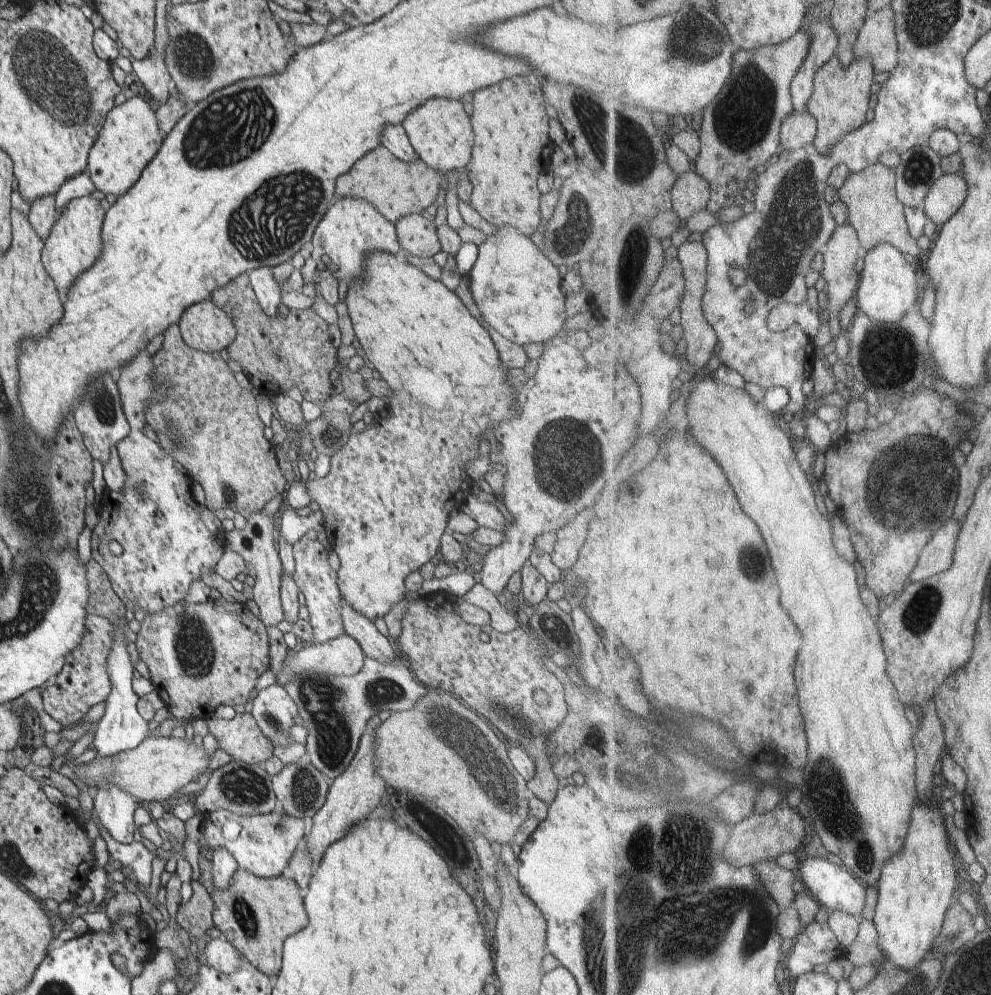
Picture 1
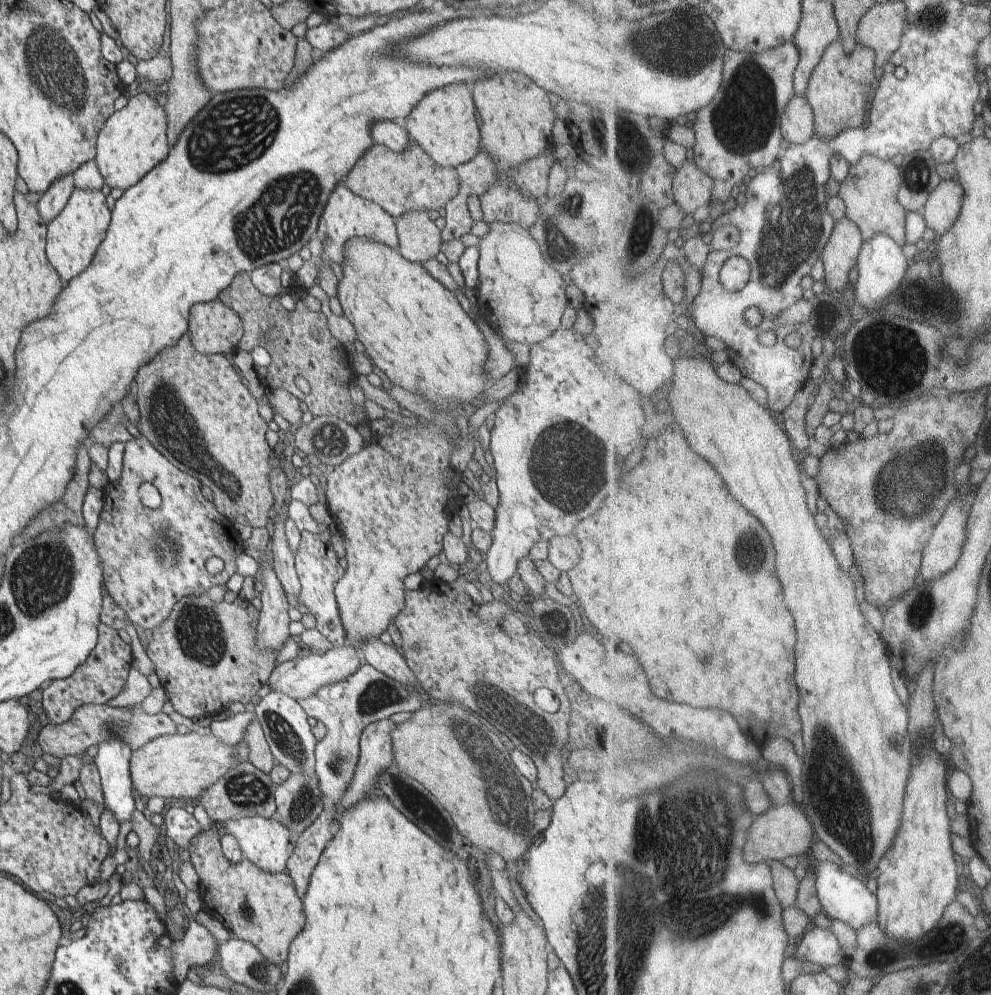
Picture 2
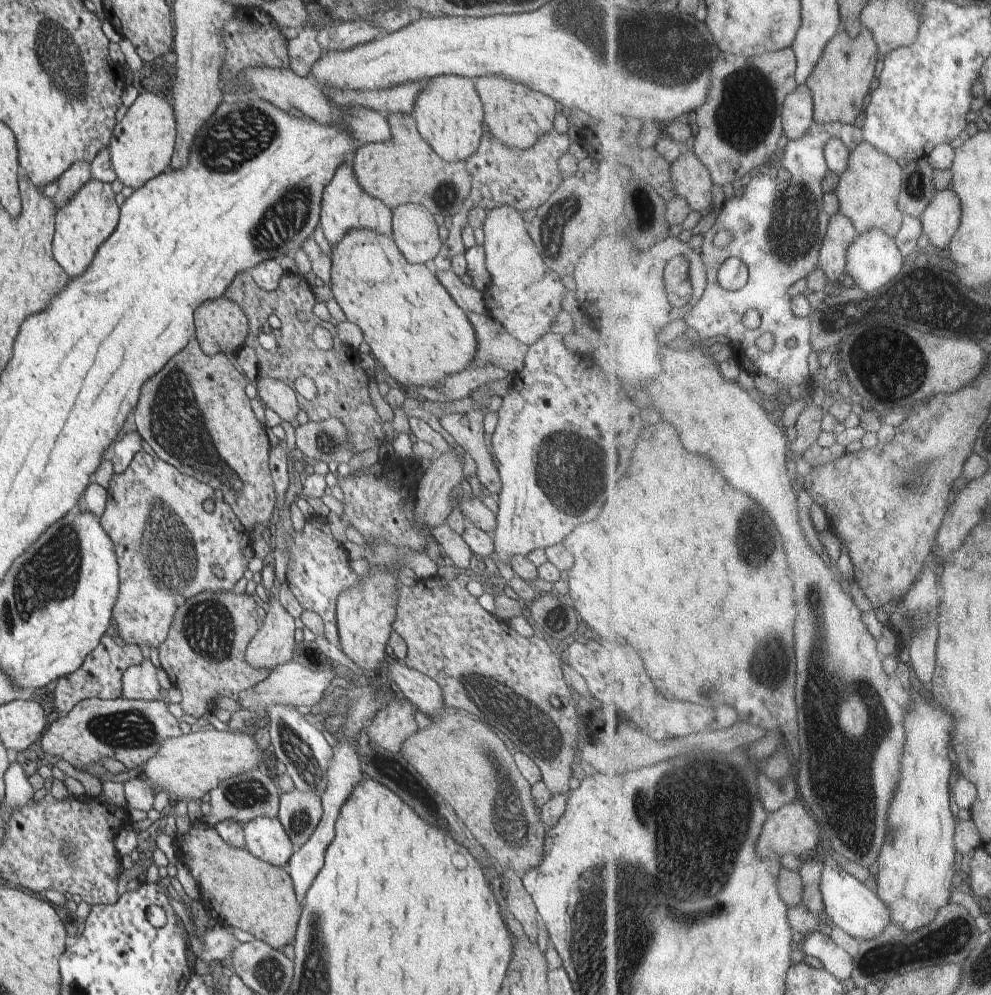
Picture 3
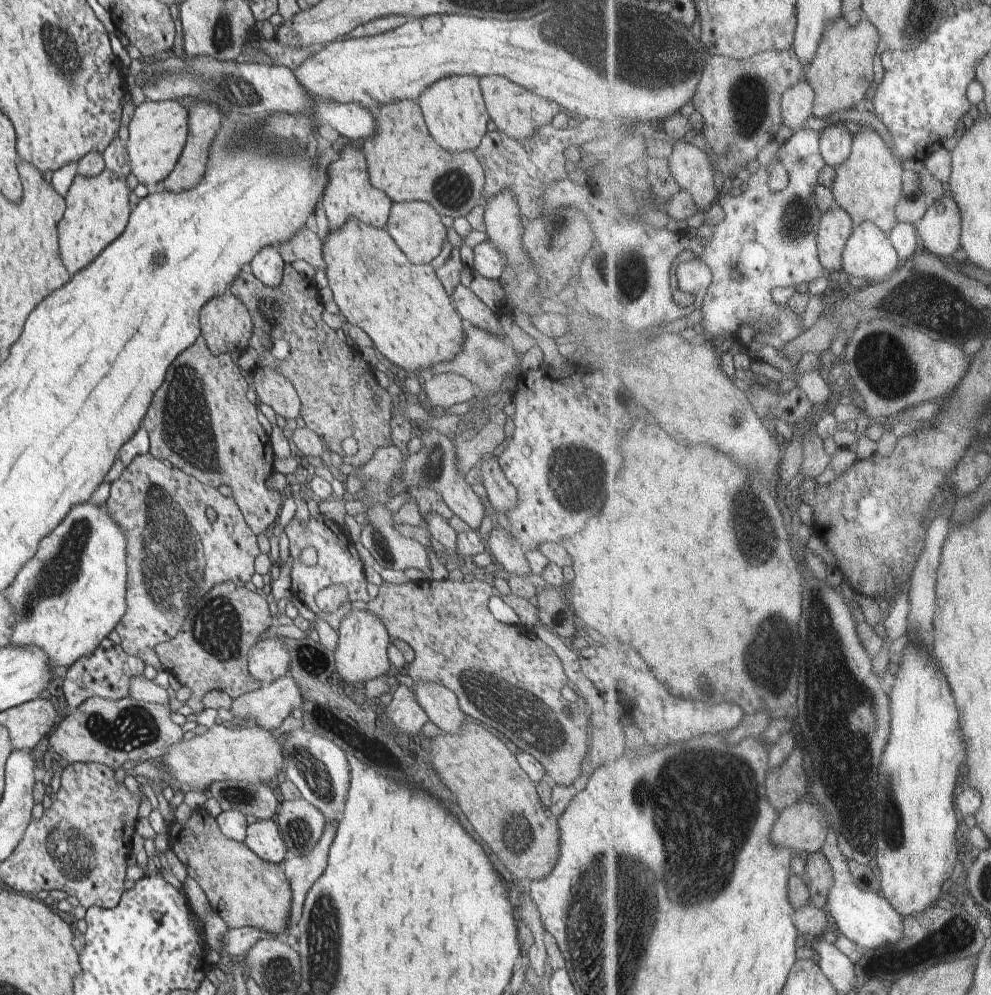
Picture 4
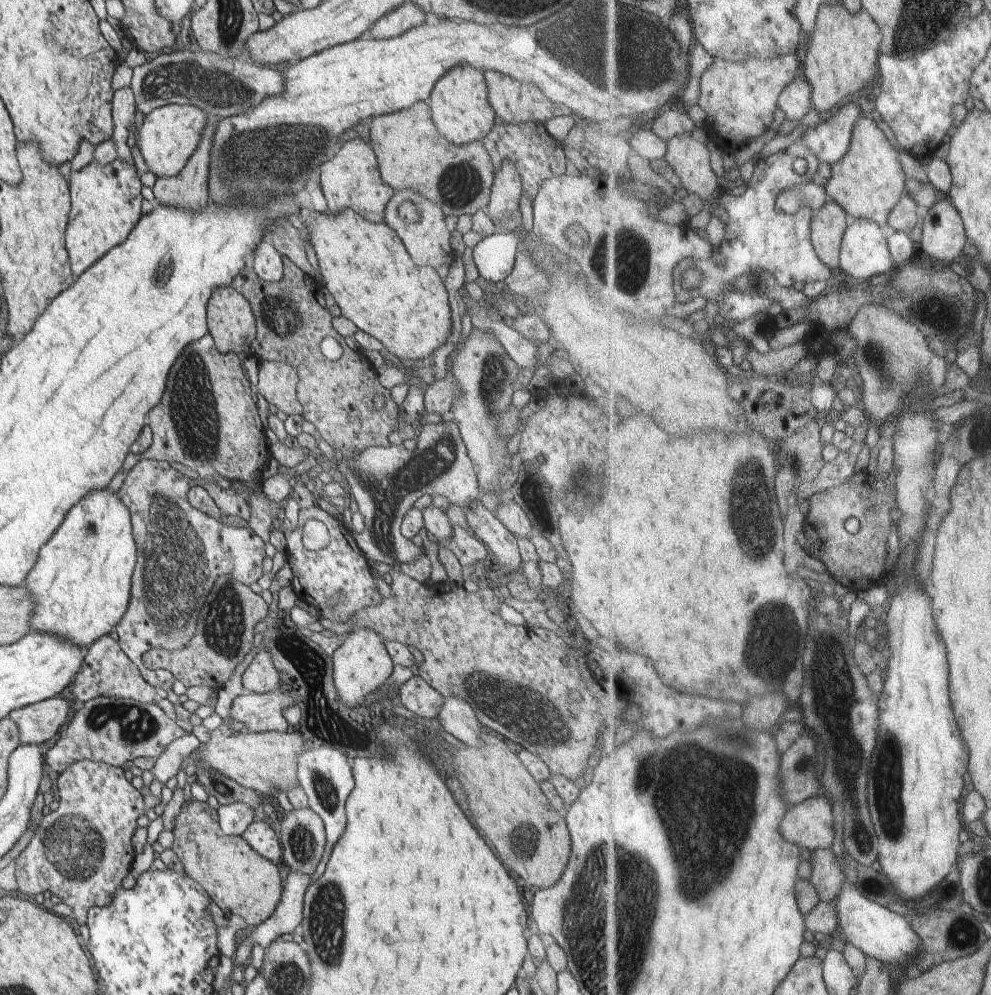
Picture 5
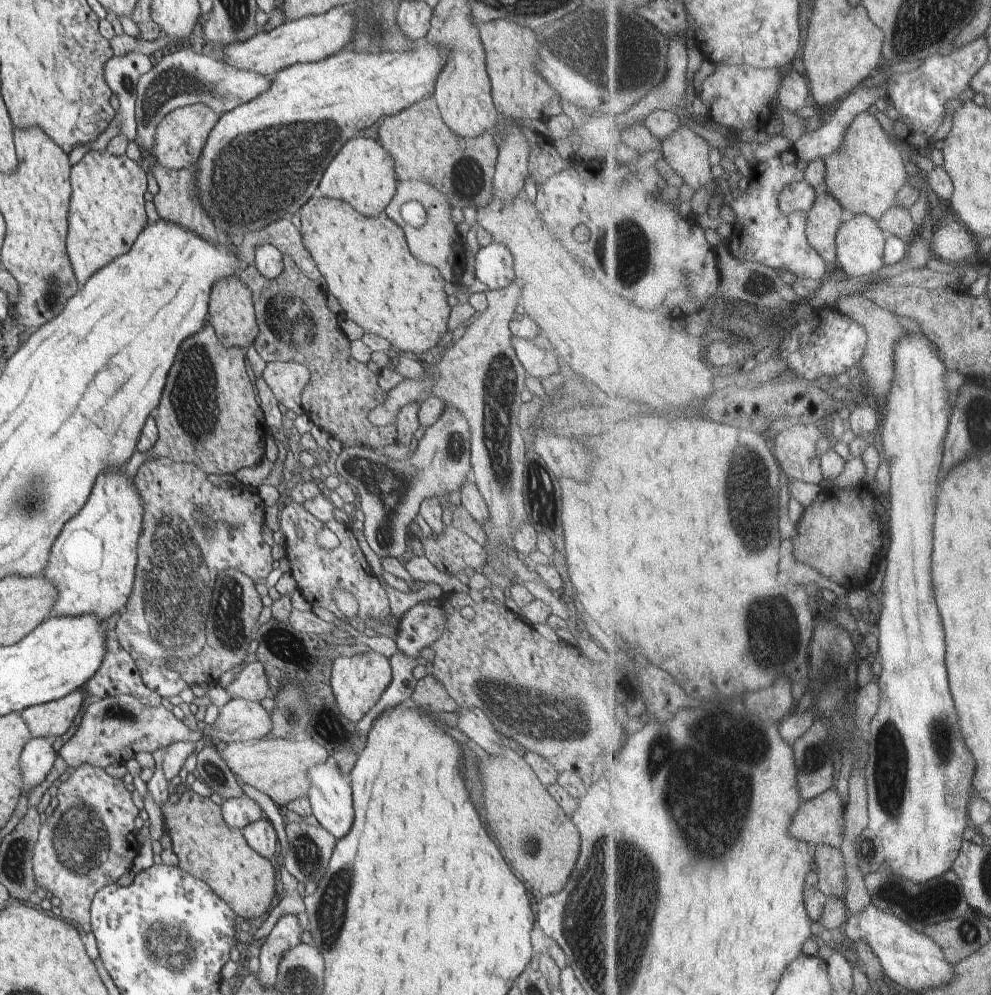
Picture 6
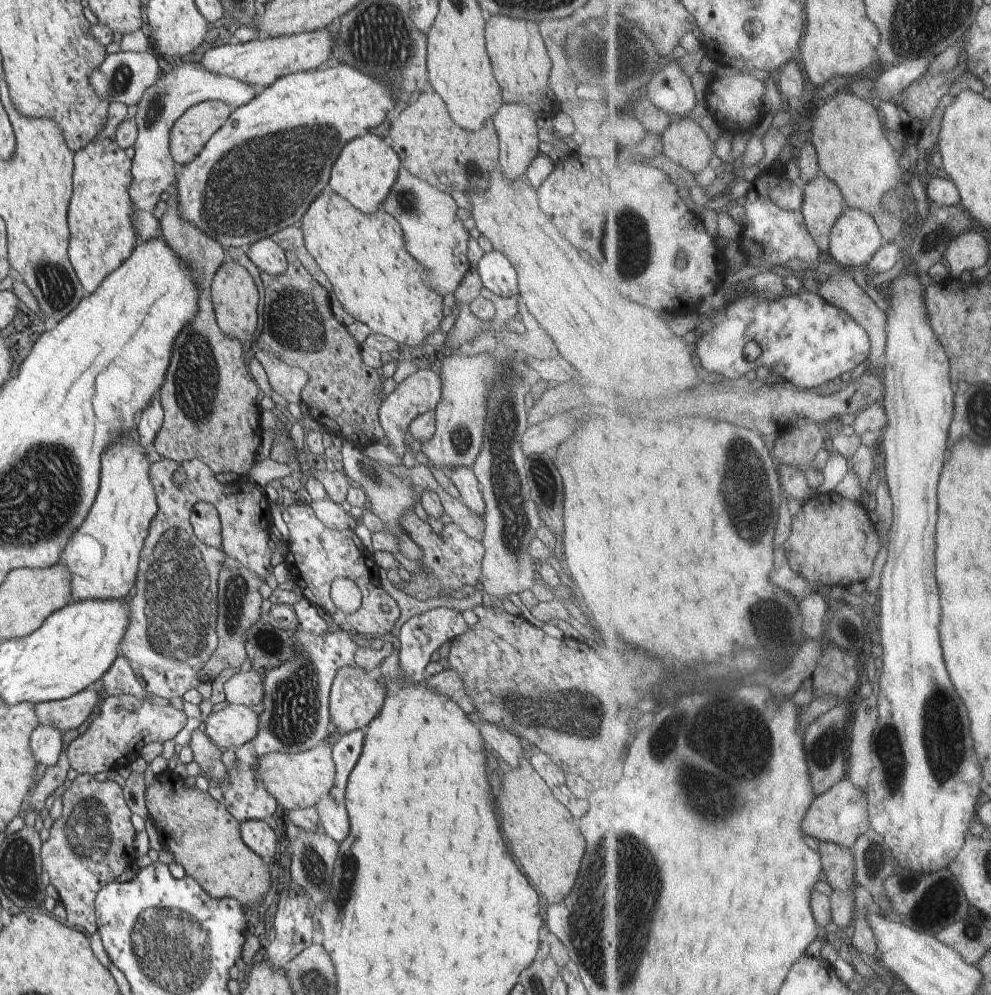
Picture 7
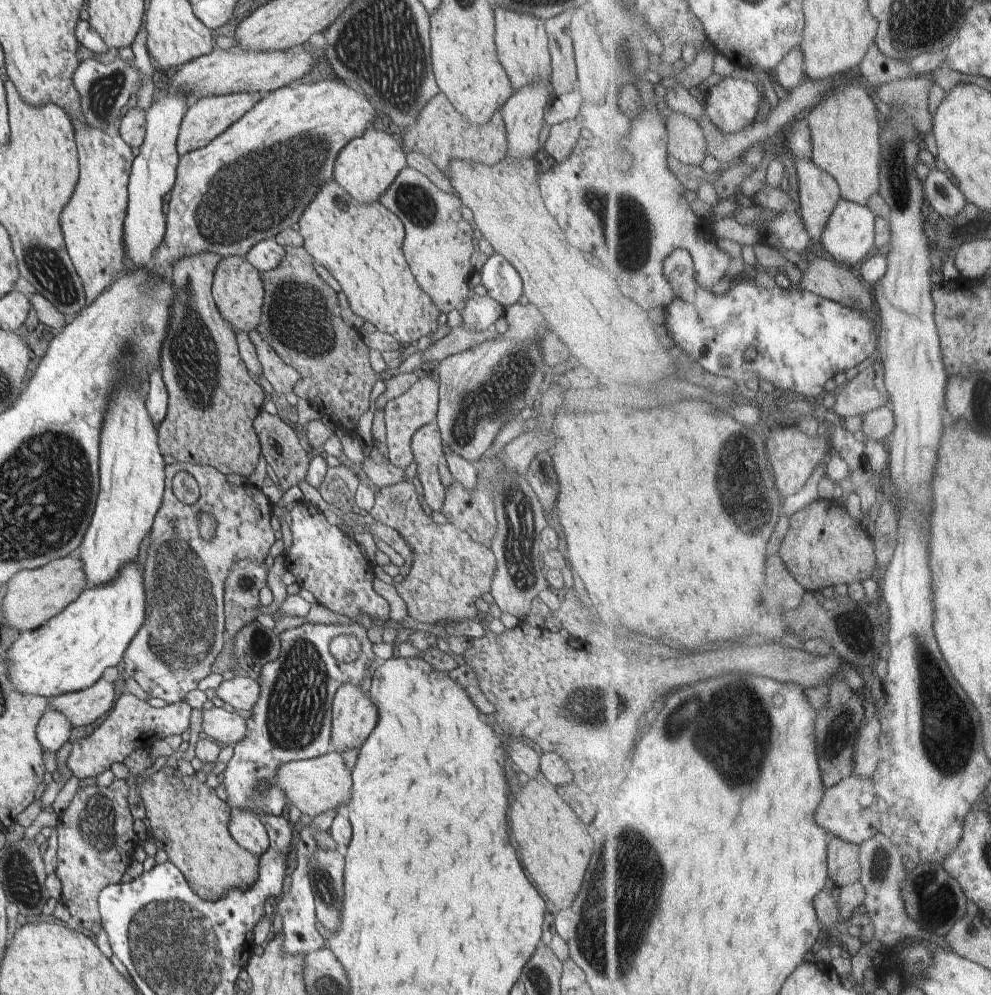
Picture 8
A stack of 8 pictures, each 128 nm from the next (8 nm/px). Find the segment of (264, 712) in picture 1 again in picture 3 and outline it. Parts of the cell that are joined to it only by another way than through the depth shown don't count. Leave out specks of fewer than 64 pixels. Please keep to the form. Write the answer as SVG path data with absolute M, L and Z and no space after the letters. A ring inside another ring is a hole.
M271 705L268 720L263 721L269 726L272 752L276 762L282 762L287 768L287 773L295 784L295 788L301 791L313 792L319 797L324 794L329 780L327 777L328 767L333 759L333 747L330 746L324 734L307 722L303 715L296 712L294 707L288 705Z

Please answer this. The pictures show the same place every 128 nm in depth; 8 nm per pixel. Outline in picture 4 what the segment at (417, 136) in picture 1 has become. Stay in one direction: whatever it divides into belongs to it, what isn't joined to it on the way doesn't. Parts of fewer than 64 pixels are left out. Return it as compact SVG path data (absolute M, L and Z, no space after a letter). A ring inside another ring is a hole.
M450 75L432 83L418 98L430 134L449 152L475 150L492 126L490 115L486 112L479 79L477 76Z

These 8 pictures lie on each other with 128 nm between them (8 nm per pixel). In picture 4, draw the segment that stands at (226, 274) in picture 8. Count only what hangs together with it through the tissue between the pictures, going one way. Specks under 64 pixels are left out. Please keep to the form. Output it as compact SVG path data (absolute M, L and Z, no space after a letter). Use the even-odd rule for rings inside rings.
M230 290L212 297L200 313L201 335L214 355L237 352L248 348L254 330L247 306Z

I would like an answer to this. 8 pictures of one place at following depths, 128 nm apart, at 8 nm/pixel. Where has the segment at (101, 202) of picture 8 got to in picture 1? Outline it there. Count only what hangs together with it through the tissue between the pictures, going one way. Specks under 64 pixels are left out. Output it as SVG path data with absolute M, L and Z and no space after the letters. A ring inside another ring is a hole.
M89 195L74 198L55 220L48 239L45 241L41 262L48 272L48 276L52 278L61 301L68 298L68 292L78 280L78 276L89 270L94 262L102 256L104 242L101 238L101 229L104 218L105 212L100 201Z

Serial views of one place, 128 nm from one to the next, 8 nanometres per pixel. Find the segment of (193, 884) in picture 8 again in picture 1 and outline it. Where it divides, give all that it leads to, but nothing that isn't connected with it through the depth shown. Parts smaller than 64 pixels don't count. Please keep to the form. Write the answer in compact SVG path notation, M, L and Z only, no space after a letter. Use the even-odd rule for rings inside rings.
M208 853L199 860L201 878L214 901L213 925L221 935L238 950L252 966L264 975L278 975L282 967L283 945L288 936L300 932L308 925L303 897L292 878L258 878L244 868L238 868L228 890L214 888L212 862Z

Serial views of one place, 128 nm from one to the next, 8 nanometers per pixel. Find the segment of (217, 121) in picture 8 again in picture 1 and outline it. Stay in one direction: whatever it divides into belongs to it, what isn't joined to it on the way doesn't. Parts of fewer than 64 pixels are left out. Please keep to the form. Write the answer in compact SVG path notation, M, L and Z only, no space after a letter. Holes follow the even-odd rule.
M139 97L127 99L124 104L112 108L87 161L87 170L94 186L106 196L124 196L138 181L148 162L156 156L163 139L156 122L156 114L150 104Z

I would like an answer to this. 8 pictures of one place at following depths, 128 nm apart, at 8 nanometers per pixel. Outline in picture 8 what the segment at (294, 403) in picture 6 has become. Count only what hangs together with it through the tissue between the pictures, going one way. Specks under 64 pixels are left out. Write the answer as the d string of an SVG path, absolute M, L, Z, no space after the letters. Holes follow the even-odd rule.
M256 329L250 332L250 340L254 343L260 361L262 376L272 384L276 393L291 392L294 384L302 378L300 373L286 364Z

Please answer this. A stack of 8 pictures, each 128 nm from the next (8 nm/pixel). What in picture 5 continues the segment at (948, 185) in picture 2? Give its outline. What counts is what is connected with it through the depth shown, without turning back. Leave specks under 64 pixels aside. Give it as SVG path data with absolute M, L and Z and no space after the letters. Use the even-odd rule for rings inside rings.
M952 200L939 202L928 210L920 247L932 257L955 261L964 256L970 241L963 214Z

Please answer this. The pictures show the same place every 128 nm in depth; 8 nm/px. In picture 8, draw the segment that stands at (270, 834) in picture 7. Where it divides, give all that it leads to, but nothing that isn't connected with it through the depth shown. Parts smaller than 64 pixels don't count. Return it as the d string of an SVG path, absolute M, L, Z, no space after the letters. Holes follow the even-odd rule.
M234 807L231 809L228 830L244 850L259 859L270 844L268 833L256 812Z

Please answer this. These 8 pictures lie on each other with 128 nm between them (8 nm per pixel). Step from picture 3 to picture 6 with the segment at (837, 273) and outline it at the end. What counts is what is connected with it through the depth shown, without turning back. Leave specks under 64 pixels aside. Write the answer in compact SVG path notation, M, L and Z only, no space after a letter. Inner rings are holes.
M824 190L819 194L816 204L809 212L808 234L812 244L830 261L839 260L839 242L838 235L843 224L850 218L848 209L843 202L830 190Z

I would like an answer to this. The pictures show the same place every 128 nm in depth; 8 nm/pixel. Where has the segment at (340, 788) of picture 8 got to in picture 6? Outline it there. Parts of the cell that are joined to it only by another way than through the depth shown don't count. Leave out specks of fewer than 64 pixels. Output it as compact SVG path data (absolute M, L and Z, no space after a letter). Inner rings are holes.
M314 737L286 739L259 739L253 742L233 742L218 746L221 757L231 768L231 771L240 776L243 782L250 784L270 796L282 810L292 801L306 797L311 784L307 777L308 771L315 766L324 764L331 756L331 749L320 739Z

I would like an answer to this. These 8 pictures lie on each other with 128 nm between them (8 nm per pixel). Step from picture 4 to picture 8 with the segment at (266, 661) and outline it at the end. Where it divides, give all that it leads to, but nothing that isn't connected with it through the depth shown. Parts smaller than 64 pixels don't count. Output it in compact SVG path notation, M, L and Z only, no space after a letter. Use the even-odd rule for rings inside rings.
M234 675L230 680L223 681L216 689L216 694L222 702L228 702L237 712L252 710L259 699L261 688L255 676Z

